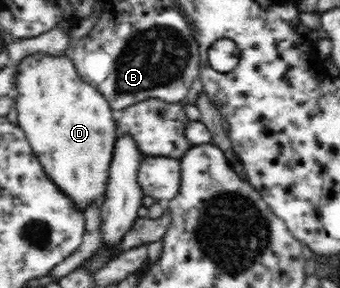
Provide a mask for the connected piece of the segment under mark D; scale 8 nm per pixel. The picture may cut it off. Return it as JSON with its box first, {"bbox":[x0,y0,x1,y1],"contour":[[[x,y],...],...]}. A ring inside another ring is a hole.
{"bbox":[17,52,119,211],"contour":[[[37,52],[33,56],[25,56],[19,62],[17,70],[19,70],[18,125],[23,129],[46,175],[62,190],[63,194],[73,198],[83,211],[93,202],[102,202],[107,192],[107,174],[111,166],[115,140],[119,135],[110,103],[97,87],[91,86],[79,76],[74,63],[67,56],[51,58],[50,54],[47,56]]]}

